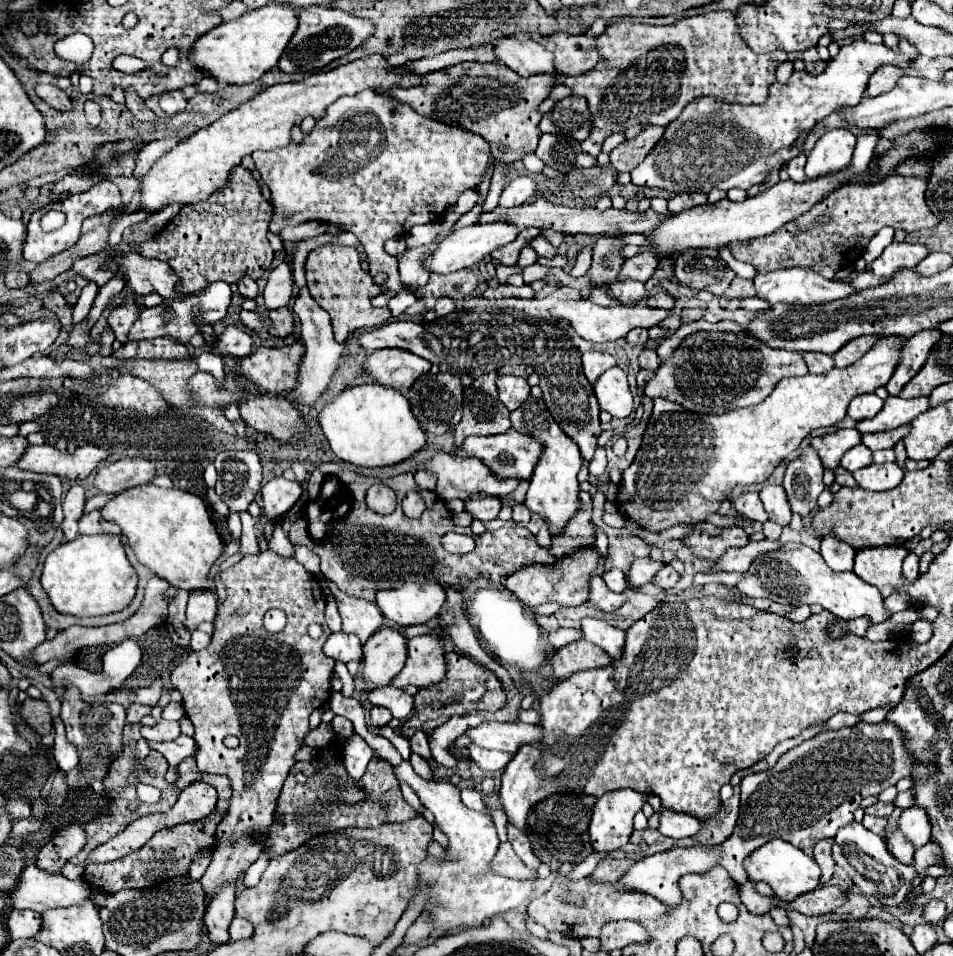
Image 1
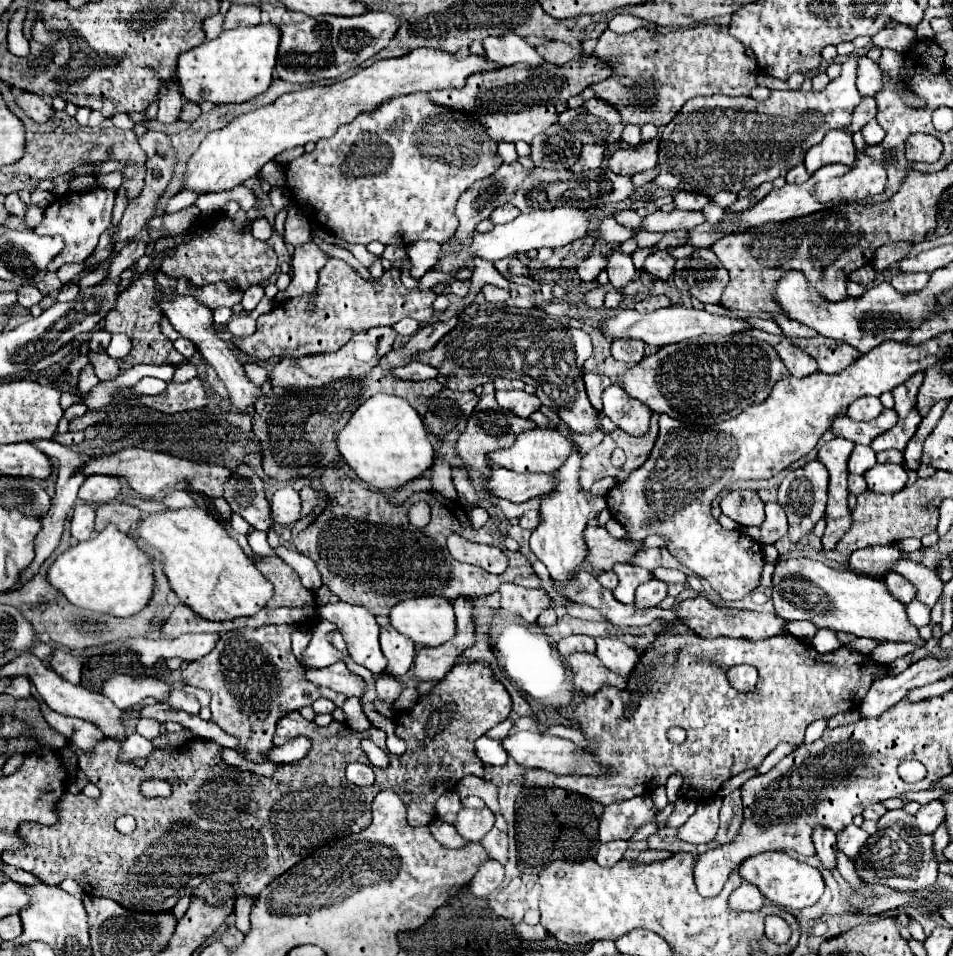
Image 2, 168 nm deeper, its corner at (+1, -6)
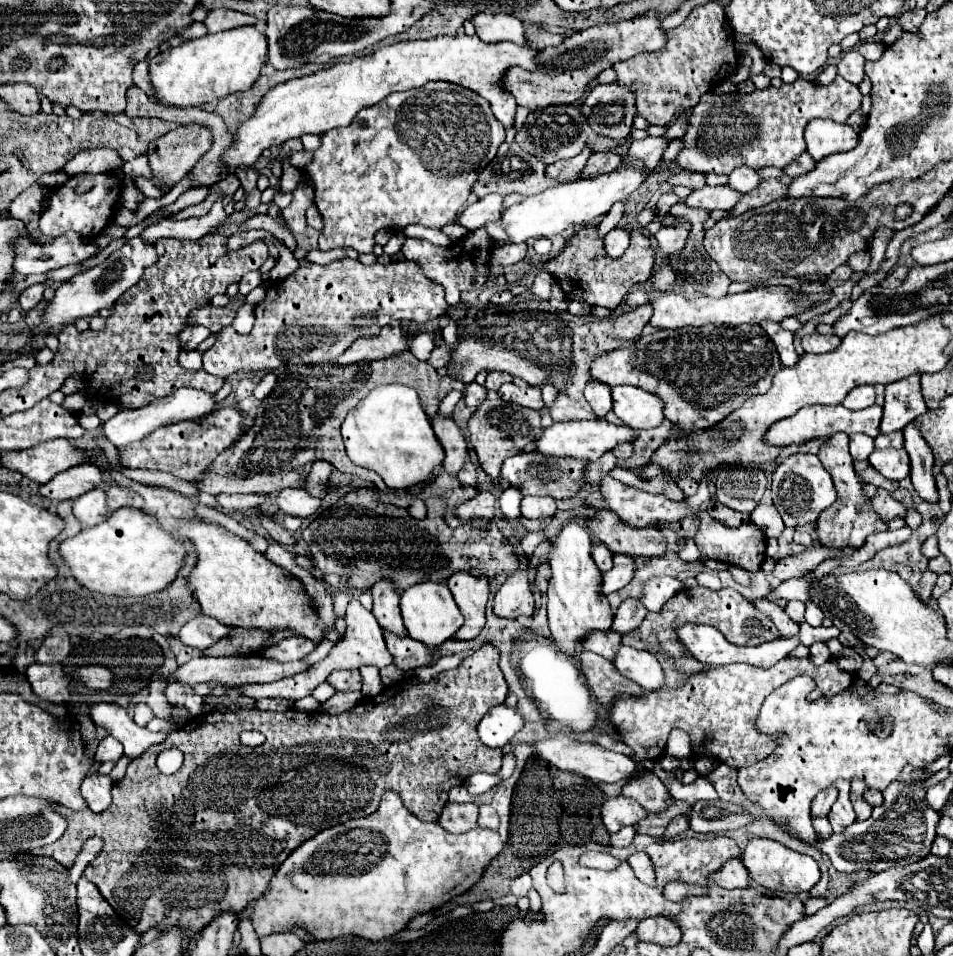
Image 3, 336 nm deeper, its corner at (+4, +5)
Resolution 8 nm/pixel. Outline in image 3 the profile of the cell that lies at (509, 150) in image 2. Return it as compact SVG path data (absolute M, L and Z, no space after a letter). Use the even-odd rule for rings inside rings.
M439 35L421 41L401 41L389 47L379 47L367 57L355 57L351 61L339 61L317 73L289 79L271 89L263 103L257 107L251 119L239 125L235 133L235 145L223 155L227 167L253 165L261 157L263 149L279 147L293 137L305 133L323 135L333 127L349 125L353 117L365 109L383 101L387 95L421 87L429 81L449 81L463 85L479 93L493 107L497 121L509 127L515 119L515 99L503 87L503 77L511 67L539 67L537 51L527 45L515 45L509 41L485 43L477 35Z

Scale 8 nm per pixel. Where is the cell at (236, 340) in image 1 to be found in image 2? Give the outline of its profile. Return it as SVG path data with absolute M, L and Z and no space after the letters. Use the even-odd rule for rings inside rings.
M246 362L246 364L244 364L244 370L246 370L246 374L250 376L250 380L254 380L258 386L264 386L264 384L266 384L268 372L266 372L260 364L256 364L256 362Z

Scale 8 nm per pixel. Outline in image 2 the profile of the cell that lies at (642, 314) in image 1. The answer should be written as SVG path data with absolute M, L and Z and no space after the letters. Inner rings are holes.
M668 306L668 308L660 308L648 314L640 314L636 310L622 310L616 308L614 314L610 318L606 318L602 324L598 324L598 330L604 338L608 340L630 340L630 338L638 338L646 344L654 344L654 346L666 346L666 344L674 344L674 342L682 342L688 338L696 338L702 334L734 334L740 330L750 328L744 320L740 318L728 318L728 316L716 316L710 314L706 310L694 310L694 308L684 308L684 306Z

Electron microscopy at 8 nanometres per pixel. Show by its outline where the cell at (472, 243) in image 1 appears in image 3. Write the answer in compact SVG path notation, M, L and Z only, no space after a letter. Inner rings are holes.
M623 155L623 161L615 171L603 173L595 179L579 179L573 185L559 185L543 193L531 195L523 203L507 209L507 213L501 217L501 223L507 229L513 243L539 237L553 237L571 225L589 225L597 217L607 215L611 205L621 199L627 199L647 179L647 175L649 173L643 171L643 161Z

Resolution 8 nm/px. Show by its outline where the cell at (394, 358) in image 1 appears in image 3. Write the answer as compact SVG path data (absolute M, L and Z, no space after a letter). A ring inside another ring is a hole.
M439 345L439 347L435 347L435 351L431 353L431 359L427 363L431 363L435 369L439 369L439 367L449 365L449 361L451 361L451 347Z

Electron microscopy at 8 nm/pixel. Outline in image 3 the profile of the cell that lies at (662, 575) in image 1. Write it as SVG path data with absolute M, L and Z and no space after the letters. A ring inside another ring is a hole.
M627 599L621 603L621 607L617 609L615 613L615 619L613 619L613 631L617 633L629 633L633 629L637 629L645 617L647 609L641 605L639 599Z

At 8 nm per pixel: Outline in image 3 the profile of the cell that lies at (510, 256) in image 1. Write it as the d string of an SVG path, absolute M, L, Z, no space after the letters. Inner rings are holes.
M507 243L503 247L497 247L493 251L491 265L493 267L509 267L519 261L523 261L527 255L527 245L525 243Z

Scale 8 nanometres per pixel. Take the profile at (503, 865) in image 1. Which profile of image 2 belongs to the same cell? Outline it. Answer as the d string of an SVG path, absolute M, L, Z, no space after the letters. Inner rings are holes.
M492 828L482 840L480 844L484 846L484 850L494 858L498 860L500 864L506 866L508 862L508 836L504 832L500 832L498 828Z

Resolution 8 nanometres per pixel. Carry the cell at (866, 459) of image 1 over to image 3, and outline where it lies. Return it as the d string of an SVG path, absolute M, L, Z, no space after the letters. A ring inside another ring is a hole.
M855 433L855 435L849 435L849 449L851 449L851 457L857 461L857 459L867 459L873 451L875 451L875 445L873 445L873 437L867 437L863 433Z

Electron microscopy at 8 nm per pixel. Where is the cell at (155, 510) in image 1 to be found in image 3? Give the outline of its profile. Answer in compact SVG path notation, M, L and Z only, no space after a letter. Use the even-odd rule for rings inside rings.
M181 521L179 533L189 537L199 553L197 565L189 575L189 585L205 615L227 627L263 629L269 633L291 631L315 641L315 645L325 639L327 625L319 619L317 605L295 575L257 553L245 539L229 533L221 525Z

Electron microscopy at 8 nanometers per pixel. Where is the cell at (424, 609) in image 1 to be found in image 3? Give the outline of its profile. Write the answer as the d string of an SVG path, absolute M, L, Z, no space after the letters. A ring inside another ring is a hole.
M425 581L425 583L413 585L411 589L403 591L401 613L403 613L403 623L407 629L407 635L425 645L441 645L449 639L453 639L457 629L463 625L463 615L445 583Z

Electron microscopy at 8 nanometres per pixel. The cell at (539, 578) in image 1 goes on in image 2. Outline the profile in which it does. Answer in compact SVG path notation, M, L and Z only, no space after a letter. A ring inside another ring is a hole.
M502 584L502 608L510 614L518 614L524 620L536 622L542 610L550 608L552 598L548 592L538 592L538 588L522 588L518 584Z

